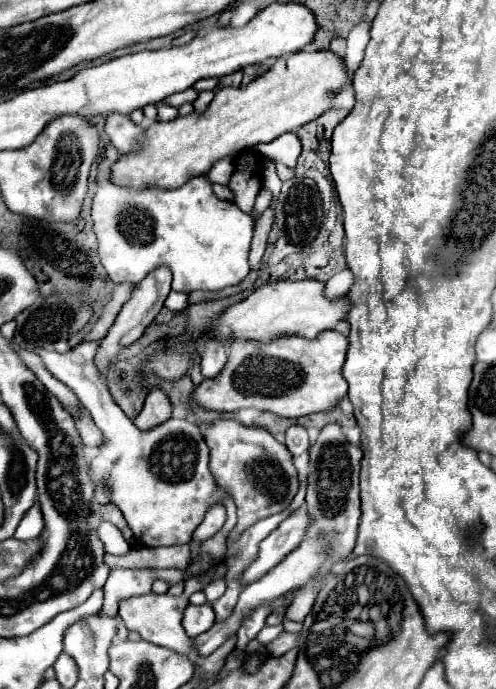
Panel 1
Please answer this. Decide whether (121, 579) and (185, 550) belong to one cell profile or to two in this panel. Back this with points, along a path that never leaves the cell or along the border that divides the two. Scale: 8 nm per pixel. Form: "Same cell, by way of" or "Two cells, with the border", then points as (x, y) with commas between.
Two cells, with the border (110, 571), (113, 571), (117, 568), (179, 569), (184, 571)

